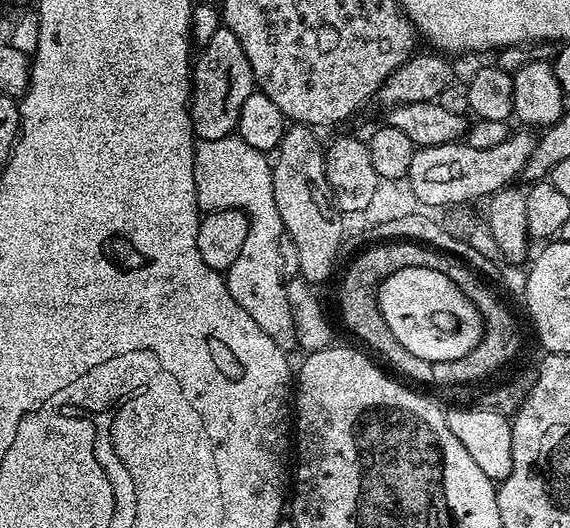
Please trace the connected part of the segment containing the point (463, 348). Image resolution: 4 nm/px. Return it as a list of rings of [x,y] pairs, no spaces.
[[[400,269],[379,284],[377,297],[380,313],[396,341],[430,364],[456,361],[476,349],[481,340],[482,319],[476,305],[436,269]]]

